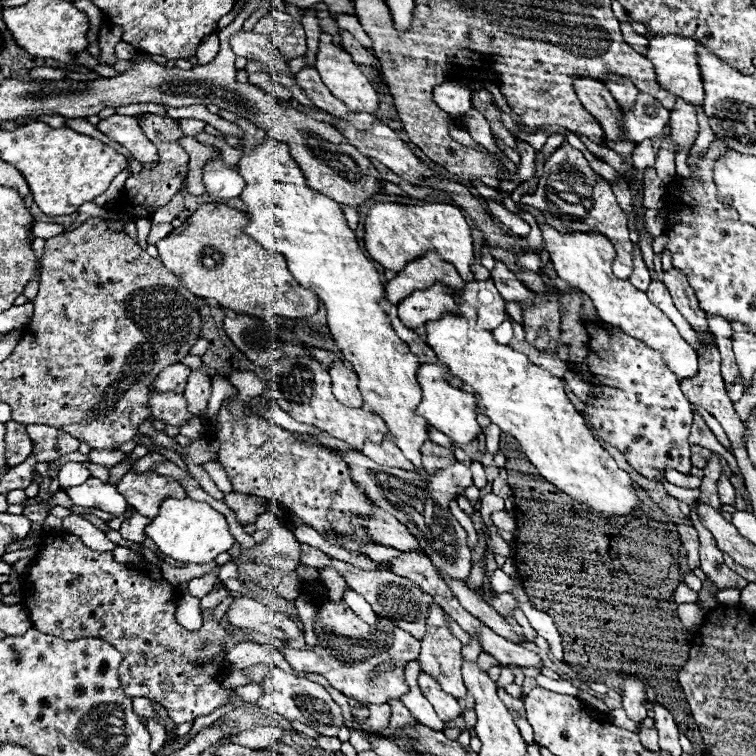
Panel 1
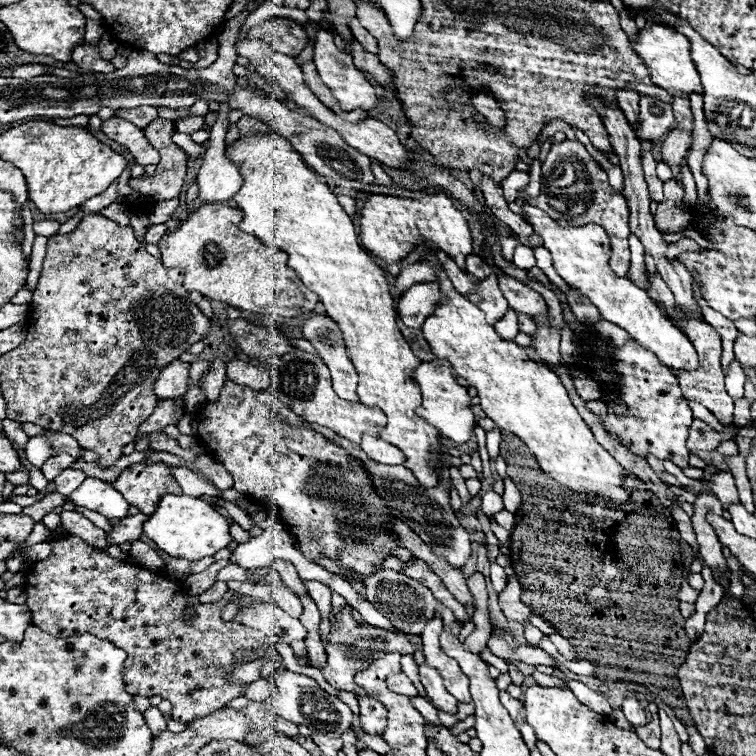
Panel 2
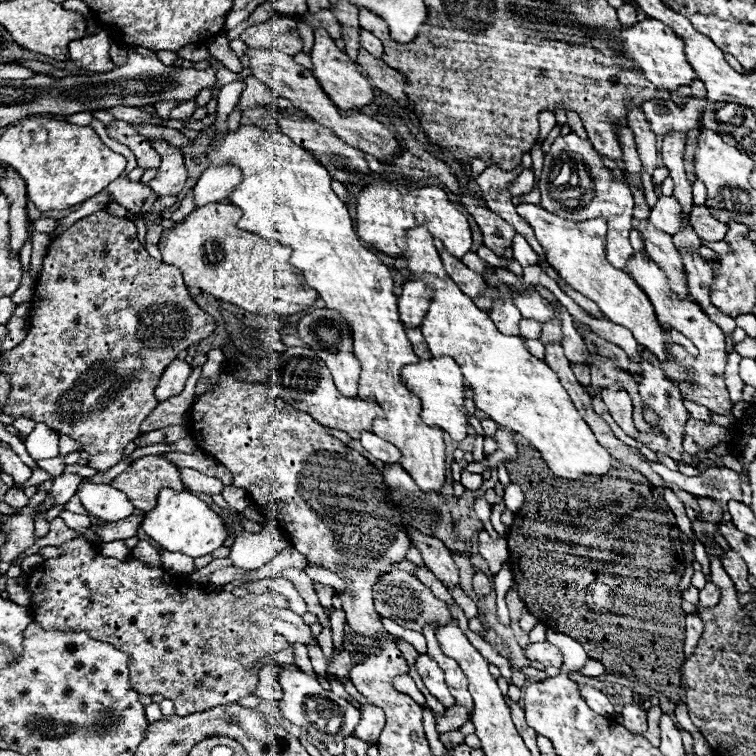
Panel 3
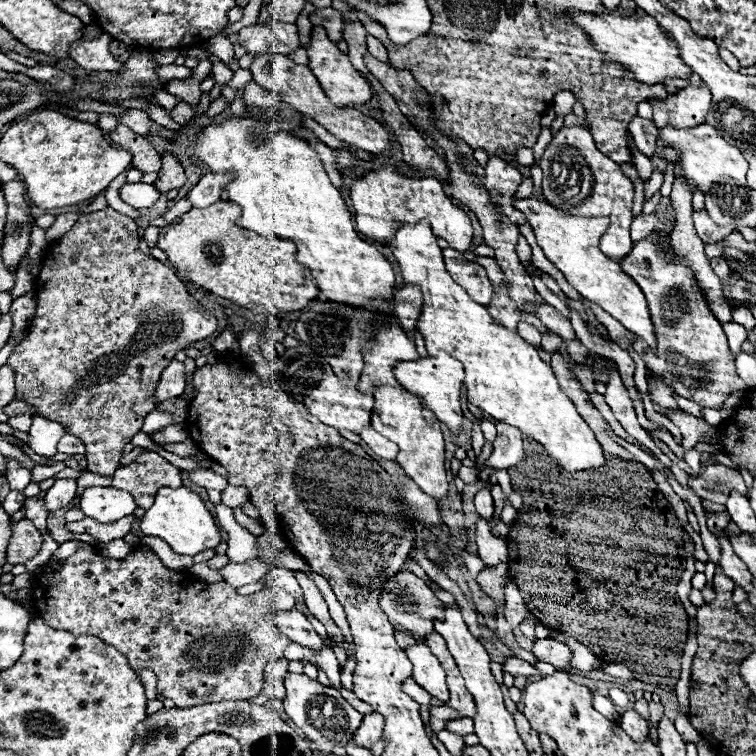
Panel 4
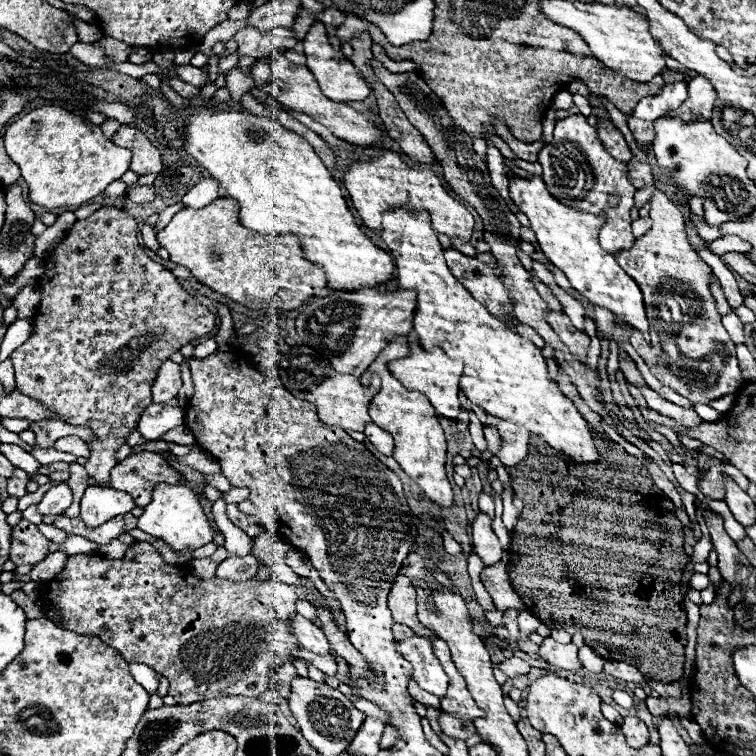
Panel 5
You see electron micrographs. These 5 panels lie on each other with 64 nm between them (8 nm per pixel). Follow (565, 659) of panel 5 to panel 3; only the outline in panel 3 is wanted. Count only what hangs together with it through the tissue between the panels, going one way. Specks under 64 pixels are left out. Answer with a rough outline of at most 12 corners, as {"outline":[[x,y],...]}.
{"outline":[[550,642],[522,648],[528,660],[544,666],[562,666],[562,654]]}

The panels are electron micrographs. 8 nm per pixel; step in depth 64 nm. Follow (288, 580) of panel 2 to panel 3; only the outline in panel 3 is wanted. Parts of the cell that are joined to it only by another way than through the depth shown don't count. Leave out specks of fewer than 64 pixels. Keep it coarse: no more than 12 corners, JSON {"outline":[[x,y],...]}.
{"outline":[[298,568],[282,570],[282,576],[298,588],[320,624],[328,622],[310,580]]}

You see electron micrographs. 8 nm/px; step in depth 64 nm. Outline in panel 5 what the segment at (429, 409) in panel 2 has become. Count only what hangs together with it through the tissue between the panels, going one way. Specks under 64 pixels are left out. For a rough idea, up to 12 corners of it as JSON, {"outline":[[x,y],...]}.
{"outline":[[410,340],[410,356],[390,362],[408,390],[438,416],[456,420],[462,362]]}

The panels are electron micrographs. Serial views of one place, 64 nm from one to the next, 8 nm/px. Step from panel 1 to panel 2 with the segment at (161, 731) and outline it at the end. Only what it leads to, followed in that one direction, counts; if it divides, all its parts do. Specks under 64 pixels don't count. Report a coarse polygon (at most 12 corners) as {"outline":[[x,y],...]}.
{"outline":[[156,706],[144,712],[152,734],[166,728],[162,712]]}

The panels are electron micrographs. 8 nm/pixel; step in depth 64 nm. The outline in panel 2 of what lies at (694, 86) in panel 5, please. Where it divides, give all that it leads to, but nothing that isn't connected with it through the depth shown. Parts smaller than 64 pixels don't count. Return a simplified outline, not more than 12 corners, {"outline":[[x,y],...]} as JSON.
{"outline":[[640,98],[636,138],[662,138],[674,128],[672,106]]}

